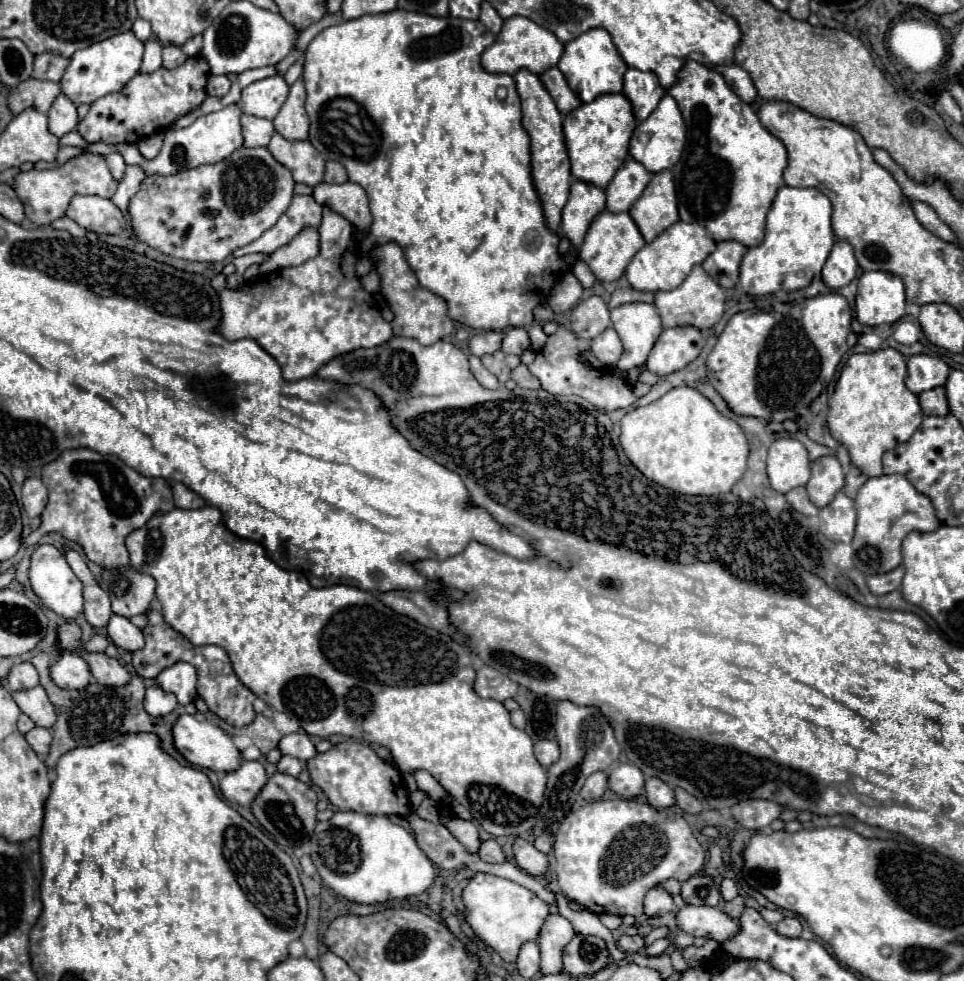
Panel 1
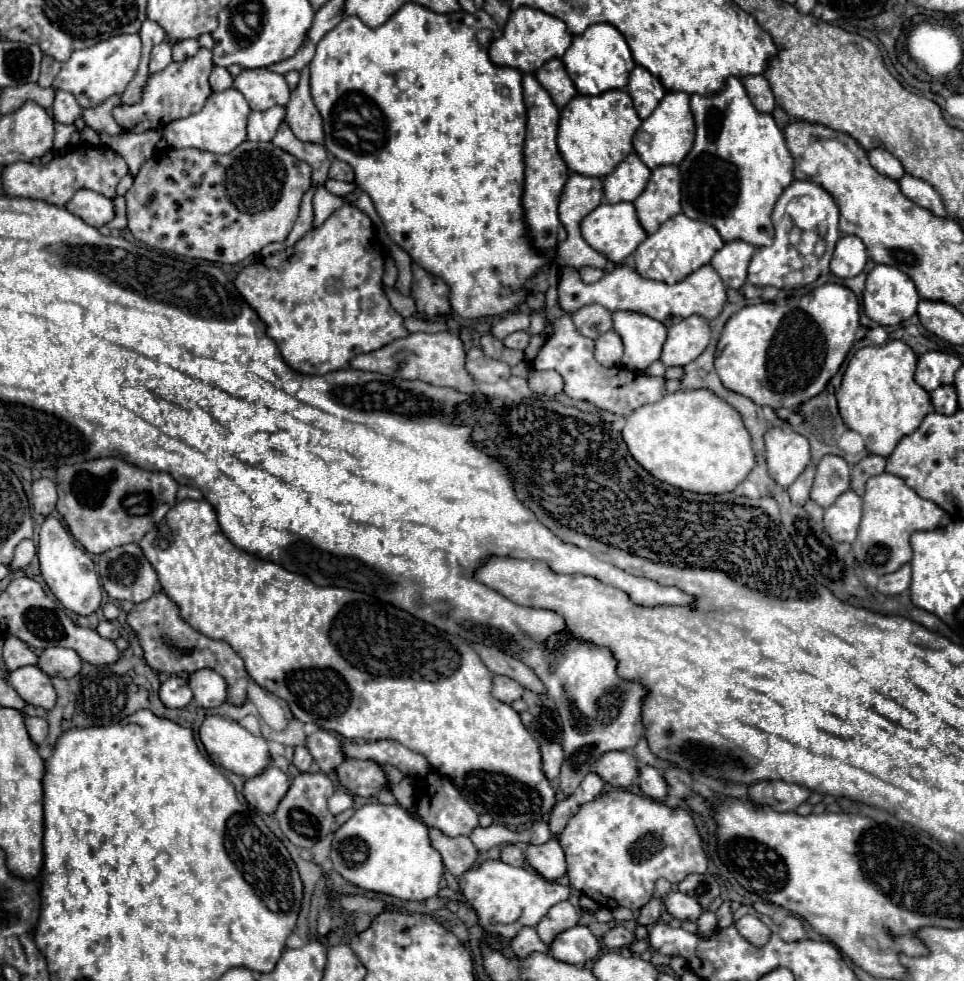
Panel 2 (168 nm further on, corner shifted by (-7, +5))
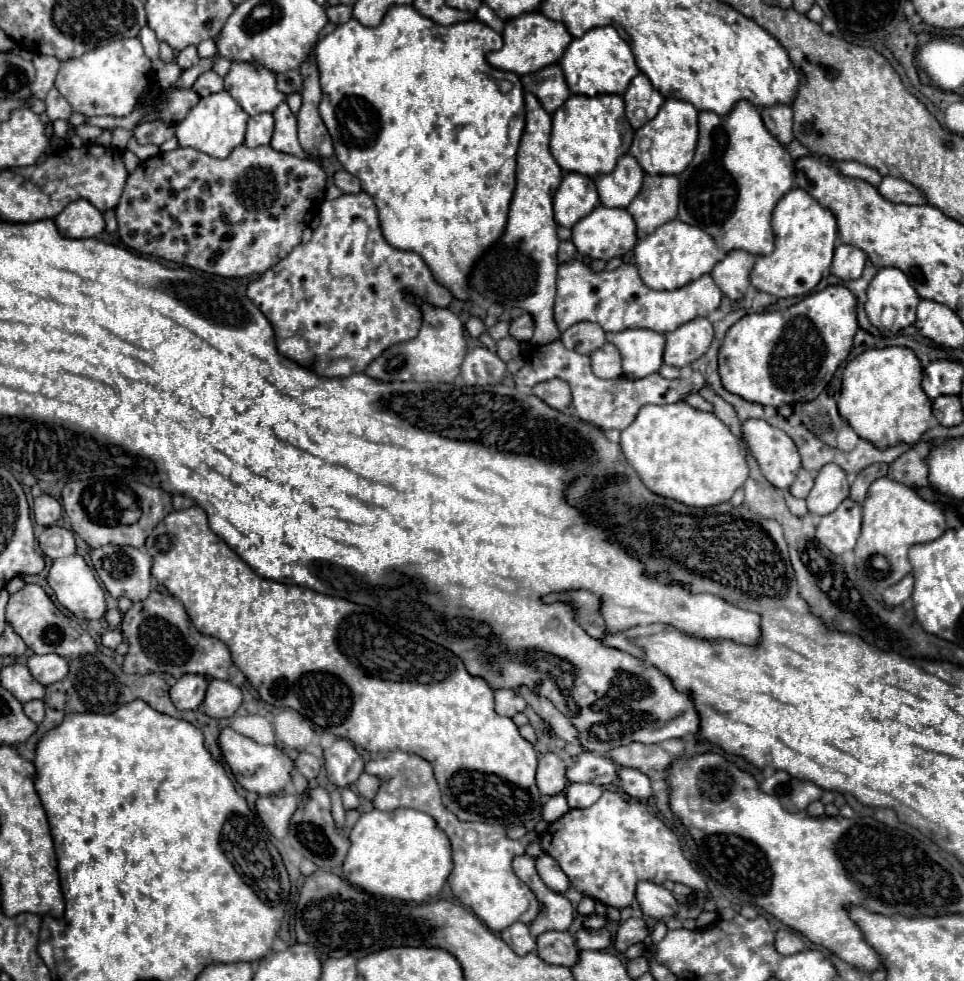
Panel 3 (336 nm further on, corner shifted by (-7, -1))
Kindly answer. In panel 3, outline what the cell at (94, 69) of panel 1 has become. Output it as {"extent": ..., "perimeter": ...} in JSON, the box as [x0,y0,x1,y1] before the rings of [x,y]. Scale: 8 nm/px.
{"extent":[56,37,152,117],"perimeter":[[[138,37],[114,41],[104,47],[92,49],[82,57],[62,61],[56,77],[56,89],[68,99],[72,111],[82,113],[86,117],[130,115],[140,103],[140,99],[144,97],[150,83],[152,83],[152,63],[144,55],[144,49]]]}

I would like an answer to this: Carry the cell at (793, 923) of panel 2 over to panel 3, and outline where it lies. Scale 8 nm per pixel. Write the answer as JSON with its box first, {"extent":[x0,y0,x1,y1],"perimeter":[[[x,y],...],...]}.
{"extent":[776,927,806,955],"perimeter":[[[784,927],[784,929],[776,931],[776,949],[782,955],[794,955],[794,953],[804,951],[806,943],[802,941],[802,937],[796,931]]]}

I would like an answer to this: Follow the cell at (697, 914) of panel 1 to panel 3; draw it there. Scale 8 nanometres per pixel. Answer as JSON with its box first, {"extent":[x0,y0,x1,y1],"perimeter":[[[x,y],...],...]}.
{"extent":[636,881,676,919],"perimeter":[[[640,881],[636,885],[636,901],[646,917],[664,919],[676,913],[676,899],[672,893],[664,885],[652,881]]]}

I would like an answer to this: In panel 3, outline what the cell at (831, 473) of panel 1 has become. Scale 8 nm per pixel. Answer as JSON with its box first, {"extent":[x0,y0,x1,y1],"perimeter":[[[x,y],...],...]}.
{"extent":[808,465,848,515],"perimeter":[[[826,465],[818,471],[814,487],[808,495],[808,511],[816,515],[832,513],[840,501],[848,497],[846,473],[838,465]]]}

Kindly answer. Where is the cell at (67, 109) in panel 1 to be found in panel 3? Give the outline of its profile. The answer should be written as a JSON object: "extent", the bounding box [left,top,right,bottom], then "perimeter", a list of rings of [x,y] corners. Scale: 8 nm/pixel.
{"extent":[44,87,72,121],"perimeter":[[[52,87],[44,99],[46,103],[46,115],[50,117],[50,121],[56,119],[68,119],[72,115],[72,109],[68,105],[68,101],[60,95],[60,91],[56,87]]]}

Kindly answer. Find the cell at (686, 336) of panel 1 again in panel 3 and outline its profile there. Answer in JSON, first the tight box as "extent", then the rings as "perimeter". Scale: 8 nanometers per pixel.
{"extent":[664,317,714,367],"perimeter":[[[696,317],[672,333],[666,333],[664,363],[684,367],[702,357],[712,343],[714,329],[706,317]]]}

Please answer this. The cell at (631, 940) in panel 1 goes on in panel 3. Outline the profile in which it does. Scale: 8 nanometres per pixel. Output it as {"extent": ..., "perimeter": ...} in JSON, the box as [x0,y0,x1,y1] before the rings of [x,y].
{"extent":[576,929,612,951],"perimeter":[[[580,929],[576,931],[578,949],[602,951],[612,945],[612,935],[606,929]]]}

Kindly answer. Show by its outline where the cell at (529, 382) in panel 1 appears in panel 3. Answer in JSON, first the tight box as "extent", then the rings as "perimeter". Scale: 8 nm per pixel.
{"extent":[532,379,572,411],"perimeter":[[[552,379],[552,381],[544,381],[540,385],[534,385],[532,393],[536,397],[540,397],[544,403],[548,403],[550,407],[560,409],[560,411],[566,411],[572,403],[570,385],[562,379]]]}

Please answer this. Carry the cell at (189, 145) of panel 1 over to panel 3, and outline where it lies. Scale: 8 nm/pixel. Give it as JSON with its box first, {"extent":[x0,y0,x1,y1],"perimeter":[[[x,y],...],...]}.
{"extent":[176,91,248,159],"perimeter":[[[228,91],[214,93],[212,97],[202,97],[198,105],[188,113],[188,117],[176,125],[176,137],[180,141],[180,147],[192,147],[196,151],[202,151],[210,157],[226,159],[234,147],[244,143],[248,113],[236,105],[236,101],[230,97]]]}

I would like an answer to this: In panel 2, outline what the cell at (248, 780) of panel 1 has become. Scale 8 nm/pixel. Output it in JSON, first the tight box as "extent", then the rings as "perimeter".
{"extent":[242,765,290,815],"perimeter":[[[268,765],[262,773],[244,781],[242,795],[258,811],[272,815],[272,811],[276,811],[276,803],[284,797],[284,791],[288,791],[288,783],[290,779],[282,769]]]}

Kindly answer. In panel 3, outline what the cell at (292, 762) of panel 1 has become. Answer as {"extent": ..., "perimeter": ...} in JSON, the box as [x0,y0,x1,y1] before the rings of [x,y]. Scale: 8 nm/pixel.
{"extent":[296,753,322,779],"perimeter":[[[300,753],[296,759],[296,771],[302,773],[306,779],[316,779],[322,769],[322,759],[310,755],[310,753]]]}

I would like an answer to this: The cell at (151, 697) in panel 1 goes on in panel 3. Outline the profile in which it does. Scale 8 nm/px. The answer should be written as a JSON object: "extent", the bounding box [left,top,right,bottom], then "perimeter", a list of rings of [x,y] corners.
{"extent":[170,675,208,711],"perimeter":[[[184,675],[170,689],[170,697],[176,709],[190,711],[202,705],[206,689],[208,689],[208,679],[204,675]]]}

